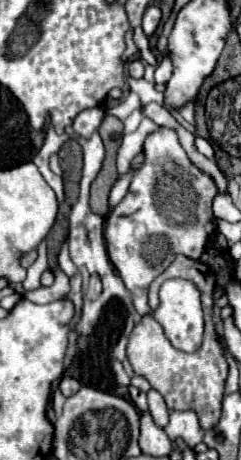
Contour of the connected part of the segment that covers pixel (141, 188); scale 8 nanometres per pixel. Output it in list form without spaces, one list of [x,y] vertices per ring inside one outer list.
[[[159,127],[147,135],[143,157],[143,165],[135,171],[125,201],[105,221],[105,239],[109,259],[131,291],[133,305],[141,315],[149,315],[147,287],[151,281],[171,265],[175,255],[199,259],[217,229],[217,219],[211,211],[213,179],[189,161],[173,129]]]

